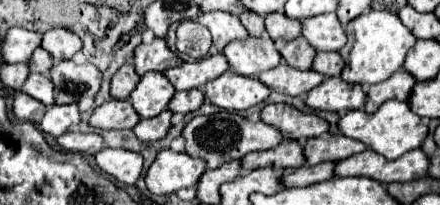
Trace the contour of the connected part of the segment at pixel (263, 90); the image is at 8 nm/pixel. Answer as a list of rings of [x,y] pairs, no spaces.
[[[227,70],[219,78],[203,86],[203,94],[211,104],[223,110],[235,110],[235,112],[247,110],[263,102],[269,96],[269,92],[271,90],[265,84],[257,82],[257,78],[233,74],[231,70]]]

